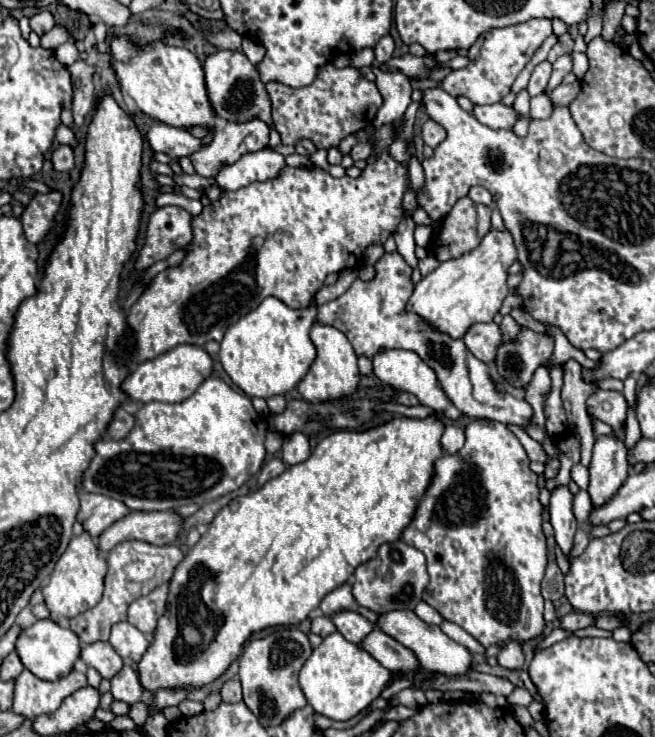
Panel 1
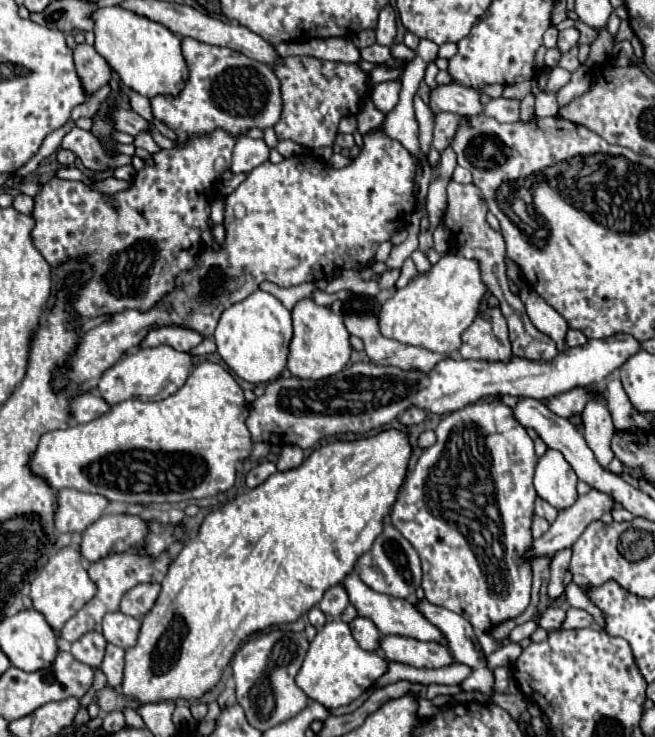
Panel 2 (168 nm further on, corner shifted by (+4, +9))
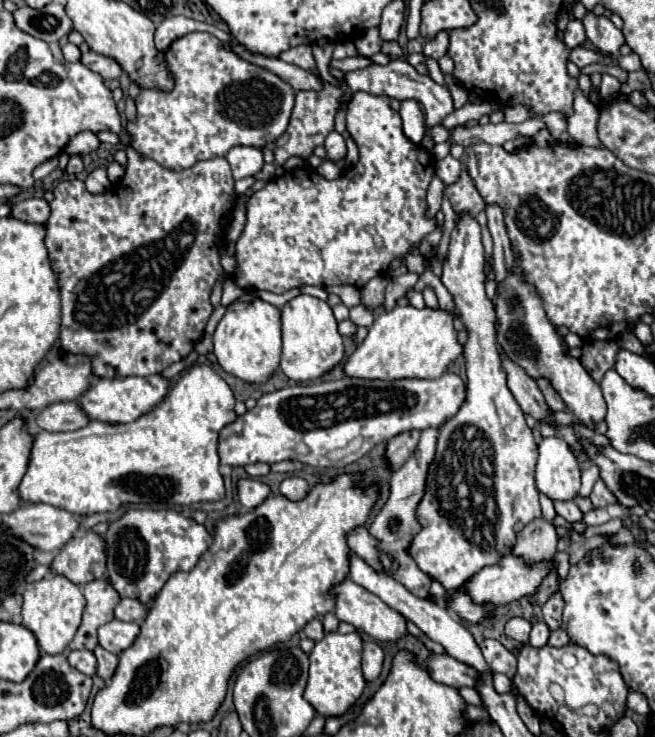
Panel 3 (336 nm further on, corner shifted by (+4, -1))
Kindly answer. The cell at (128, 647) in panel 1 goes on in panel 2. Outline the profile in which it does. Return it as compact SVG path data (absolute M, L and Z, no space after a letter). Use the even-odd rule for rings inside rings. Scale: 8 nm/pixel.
M110 612L102 620L102 634L106 642L116 644L120 648L130 648L136 644L140 632L140 620L122 612Z

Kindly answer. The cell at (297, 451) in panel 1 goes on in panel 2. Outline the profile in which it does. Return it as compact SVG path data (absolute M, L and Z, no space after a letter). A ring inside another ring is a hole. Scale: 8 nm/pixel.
M284 446L282 448L282 454L280 454L280 460L278 460L278 470L280 472L286 472L286 470L292 470L296 466L300 466L304 462L304 452L302 448L298 446Z

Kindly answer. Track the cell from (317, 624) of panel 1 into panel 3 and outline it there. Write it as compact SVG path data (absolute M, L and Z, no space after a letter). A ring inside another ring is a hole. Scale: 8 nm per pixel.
M312 620L312 622L308 622L308 624L304 626L304 632L306 632L308 638L312 638L312 640L320 640L320 638L324 636L322 622L320 622L320 620Z

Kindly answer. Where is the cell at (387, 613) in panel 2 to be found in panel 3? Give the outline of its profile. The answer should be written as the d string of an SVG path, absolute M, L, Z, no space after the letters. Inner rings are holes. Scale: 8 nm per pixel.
M346 578L342 584L338 584L334 588L334 592L336 592L334 614L338 616L338 620L352 624L358 632L364 632L366 636L380 640L380 642L394 642L406 634L406 618L400 612L396 612L394 608L390 608L388 604L384 604L378 596L374 596L366 588L354 584L350 578Z

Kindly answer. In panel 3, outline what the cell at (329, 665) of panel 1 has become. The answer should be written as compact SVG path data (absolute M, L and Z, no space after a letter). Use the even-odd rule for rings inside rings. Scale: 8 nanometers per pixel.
M328 632L320 642L316 642L314 650L310 652L310 676L304 690L304 698L314 706L318 714L340 716L358 702L366 686L360 668L360 652L362 638L356 632L354 634Z

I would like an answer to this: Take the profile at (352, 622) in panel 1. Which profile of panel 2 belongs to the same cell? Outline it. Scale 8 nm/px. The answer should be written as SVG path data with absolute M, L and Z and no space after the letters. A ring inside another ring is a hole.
M358 616L350 622L350 630L352 630L352 636L356 638L356 642L364 650L376 652L380 648L380 632L378 632L378 628L374 626L372 620Z

